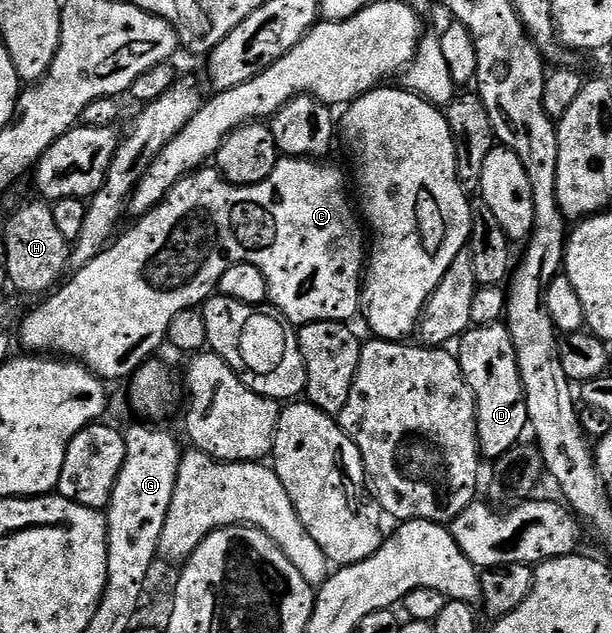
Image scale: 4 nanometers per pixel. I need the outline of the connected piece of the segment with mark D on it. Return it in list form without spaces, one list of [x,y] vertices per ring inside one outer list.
[[[503,322],[471,326],[458,340],[460,368],[476,398],[476,432],[485,460],[503,457],[529,430],[528,409],[512,338]]]

